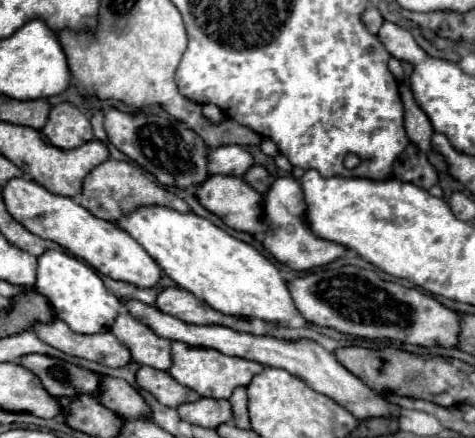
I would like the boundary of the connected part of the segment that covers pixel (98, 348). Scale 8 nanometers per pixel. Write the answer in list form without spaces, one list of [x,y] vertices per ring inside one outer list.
[[[53,319],[51,323],[37,321],[33,323],[31,329],[43,343],[67,355],[97,361],[107,367],[121,367],[131,361],[129,349],[121,345],[117,337],[113,337],[111,331],[95,333],[95,335],[81,335],[81,333],[73,333],[61,319]]]

